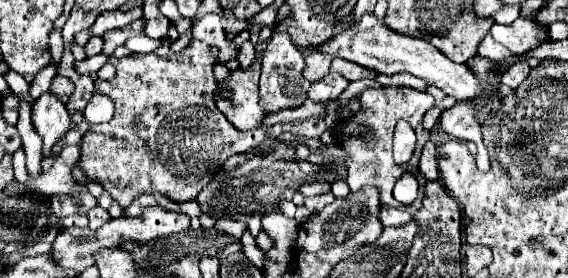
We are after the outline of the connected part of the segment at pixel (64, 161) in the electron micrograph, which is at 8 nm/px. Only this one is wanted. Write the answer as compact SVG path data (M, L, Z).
M71 146L69 152L63 152L63 156L57 158L45 158L43 160L43 174L37 180L31 180L31 188L53 196L53 194L61 194L61 196L71 196L71 192L83 192L85 186L75 184L71 170L77 162L79 156L79 148Z

